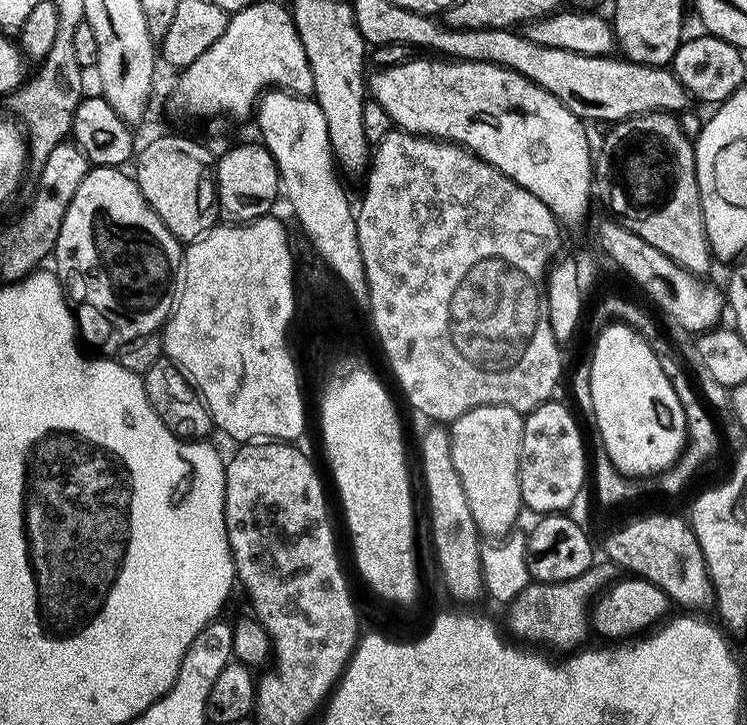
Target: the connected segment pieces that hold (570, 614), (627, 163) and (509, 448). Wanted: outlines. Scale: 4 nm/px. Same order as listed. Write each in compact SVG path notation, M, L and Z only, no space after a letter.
M608 562L603 563L597 563L595 566L588 568L578 578L570 578L566 582L554 582L553 584L528 583L507 605L509 628L507 628L507 631L509 633L512 631L517 636L517 638L515 637L517 641L527 642L532 646L543 646L545 649L579 649L585 643L584 635L589 635L590 632L590 605L597 593L614 576L614 573L612 573L614 571L613 565Z
M643 112L641 116L632 116L629 120L615 121L612 133L608 136L608 141L604 144L604 149L599 149L598 155L594 160L594 192L597 197L604 196L608 192L608 208L611 215L622 226L626 226L626 230L630 230L634 234L638 234L638 238L642 238L642 242L650 242L650 246L654 246L654 250L662 250L662 254L666 254L666 258L670 258L678 266L682 266L687 272L697 274L708 274L714 265L714 257L712 248L708 244L708 235L706 234L706 226L704 225L704 215L702 214L702 202L700 201L700 191L698 190L698 174L696 173L696 150L693 141L680 128L680 121L671 112Z
M479 404L450 425L454 470L462 478L462 490L466 490L476 528L488 538L508 536L522 513L519 456L523 426L524 416L505 404Z

